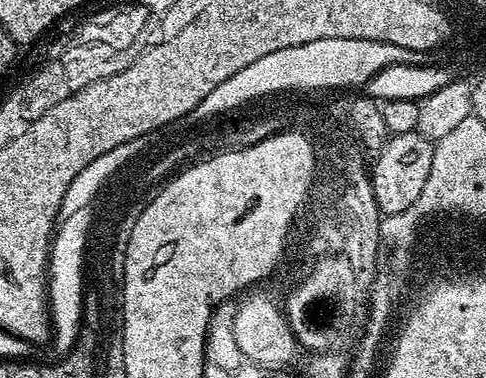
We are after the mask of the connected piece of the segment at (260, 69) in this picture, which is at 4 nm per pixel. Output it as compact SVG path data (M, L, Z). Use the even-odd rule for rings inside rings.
M337 38L336 40L314 40L309 44L297 45L295 48L284 48L271 55L264 56L263 59L256 60L253 64L248 64L235 75L230 76L228 80L216 88L216 92L190 116L186 122L196 122L202 116L208 116L212 112L224 110L234 106L236 102L242 102L250 96L256 96L266 90L282 88L282 86L320 86L324 85L327 90L335 90L342 86L360 86L365 85L375 74L382 69L394 64L411 64L413 66L427 66L431 63L432 56L429 51L403 48L400 45L388 44L384 41L372 40L352 40L351 38Z

